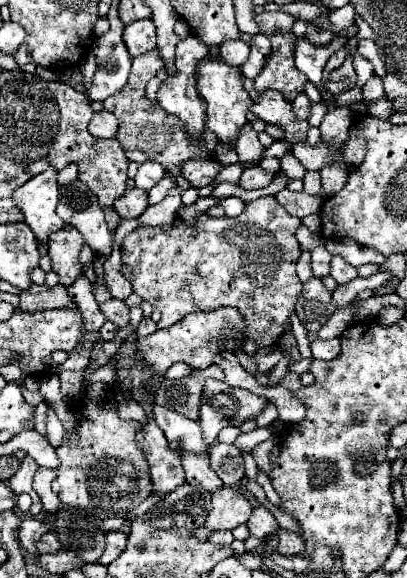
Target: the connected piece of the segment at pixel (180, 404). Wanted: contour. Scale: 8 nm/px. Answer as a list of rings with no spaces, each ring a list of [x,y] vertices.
[[[209,366],[203,370],[193,370],[191,376],[179,378],[179,380],[169,380],[165,378],[161,382],[161,388],[155,396],[157,404],[171,406],[173,410],[179,410],[191,420],[197,420],[199,416],[199,406],[201,406],[201,384],[205,384],[207,378],[223,380],[223,370],[219,366]]]

